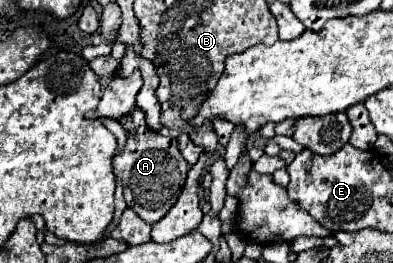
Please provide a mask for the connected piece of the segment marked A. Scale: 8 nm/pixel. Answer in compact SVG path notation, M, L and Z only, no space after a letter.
M135 109L131 113L131 119L135 119L137 133L129 135L125 149L113 157L113 169L115 169L115 175L121 177L123 181L127 207L133 209L143 221L153 225L159 219L163 219L179 199L189 167L187 167L187 161L179 155L177 139L165 137L161 133L153 133L145 125L145 115L141 109Z

